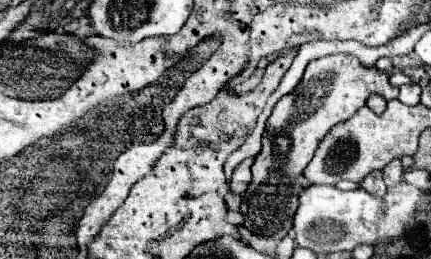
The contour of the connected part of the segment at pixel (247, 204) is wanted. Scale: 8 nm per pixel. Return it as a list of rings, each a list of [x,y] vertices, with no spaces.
[[[329,55],[329,57],[321,57],[315,59],[307,65],[305,75],[301,79],[301,83],[297,85],[297,89],[293,89],[293,93],[285,95],[283,99],[279,99],[279,103],[275,105],[271,117],[267,119],[267,127],[263,133],[263,149],[261,153],[255,157],[253,163],[253,181],[249,183],[245,195],[243,195],[243,203],[241,203],[241,211],[245,215],[245,227],[255,233],[255,235],[265,235],[265,237],[275,237],[275,239],[283,239],[289,229],[293,227],[293,217],[299,205],[299,193],[301,193],[301,181],[299,177],[303,175],[307,163],[311,161],[317,145],[321,143],[321,139],[329,133],[329,129],[341,121],[347,121],[359,107],[365,105],[367,97],[371,93],[377,93],[381,97],[389,99],[397,99],[399,89],[389,85],[389,75],[383,71],[377,71],[375,67],[367,69],[363,65],[359,65],[359,61],[355,57],[347,57],[347,55]]]

